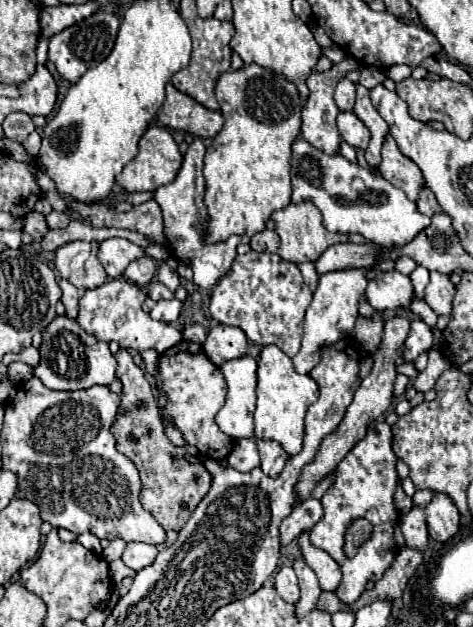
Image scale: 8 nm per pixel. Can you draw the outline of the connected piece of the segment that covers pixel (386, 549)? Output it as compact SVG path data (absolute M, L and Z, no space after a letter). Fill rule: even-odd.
M383 420L373 422L367 428L365 438L359 440L347 452L347 456L339 462L339 466L331 472L335 476L335 482L329 486L329 490L321 498L325 514L309 530L311 544L315 548L325 550L341 566L343 580L337 586L335 594L347 606L351 606L363 594L369 580L377 582L383 576L383 572L389 568L389 564L393 562L393 556L395 556L393 528L399 520L395 500L393 500L397 482L399 482L395 466L397 466L397 456L391 450L391 426ZM357 518L369 520L373 526L373 534L371 534L371 540L362 544L353 558L347 558L343 552L345 534L347 534L347 528Z

